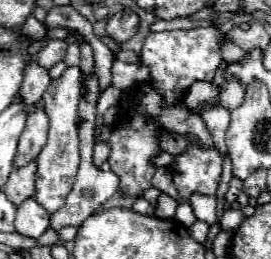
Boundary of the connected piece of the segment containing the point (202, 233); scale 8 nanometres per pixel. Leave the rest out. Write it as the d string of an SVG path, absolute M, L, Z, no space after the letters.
M195 221L191 227L189 227L189 233L191 237L197 241L197 243L205 243L207 241L207 233L209 233L209 225L203 223L203 221Z

